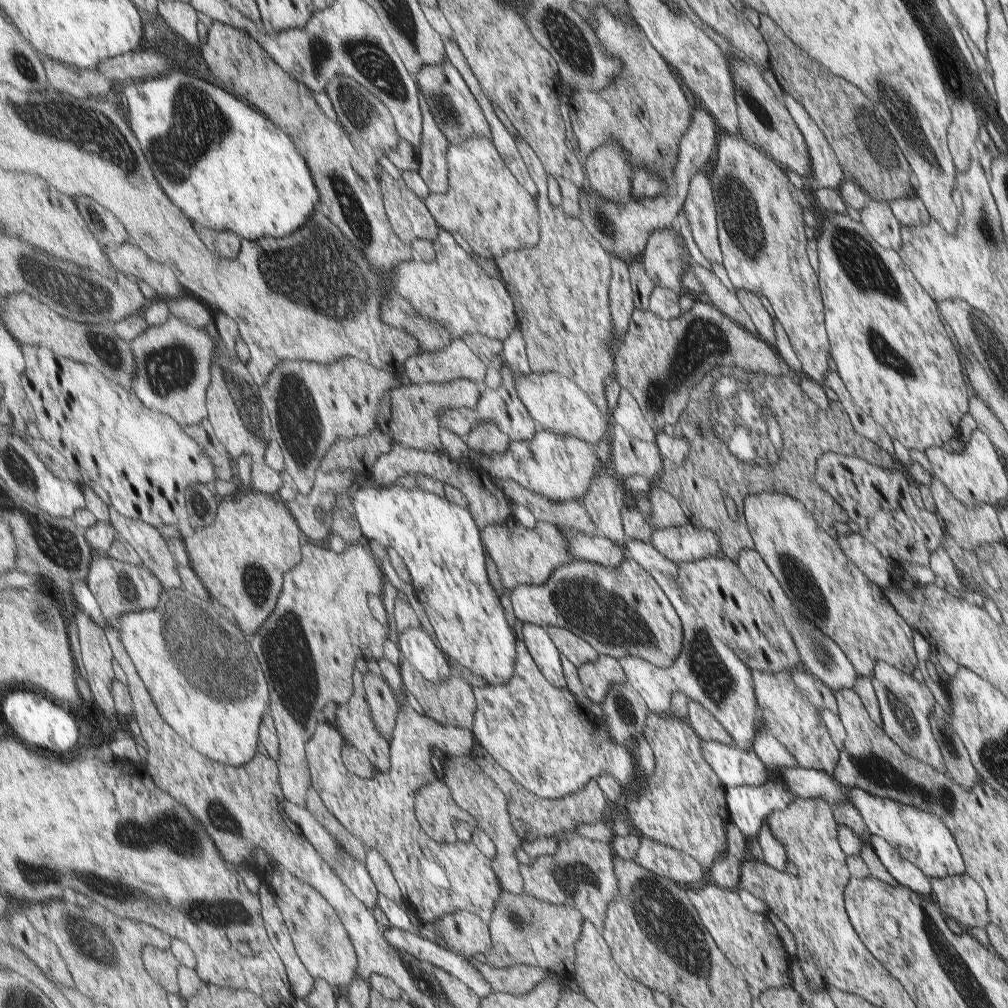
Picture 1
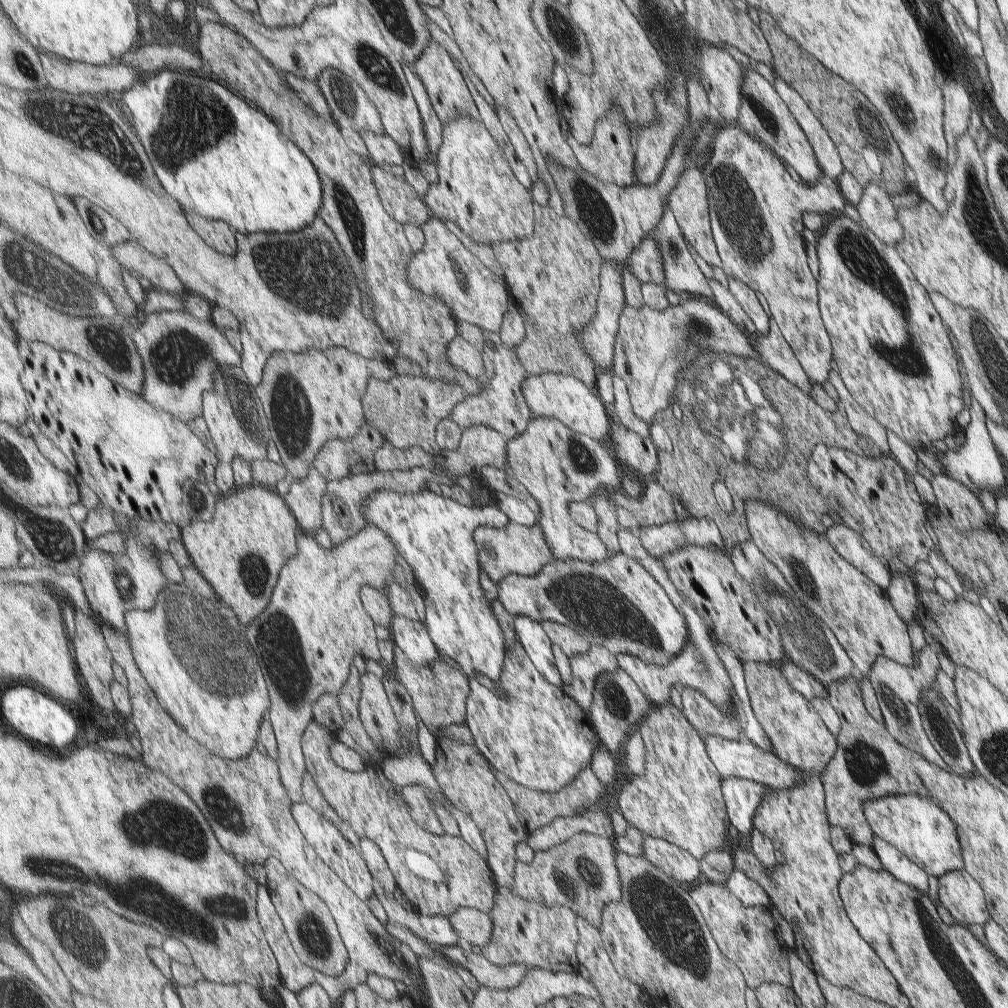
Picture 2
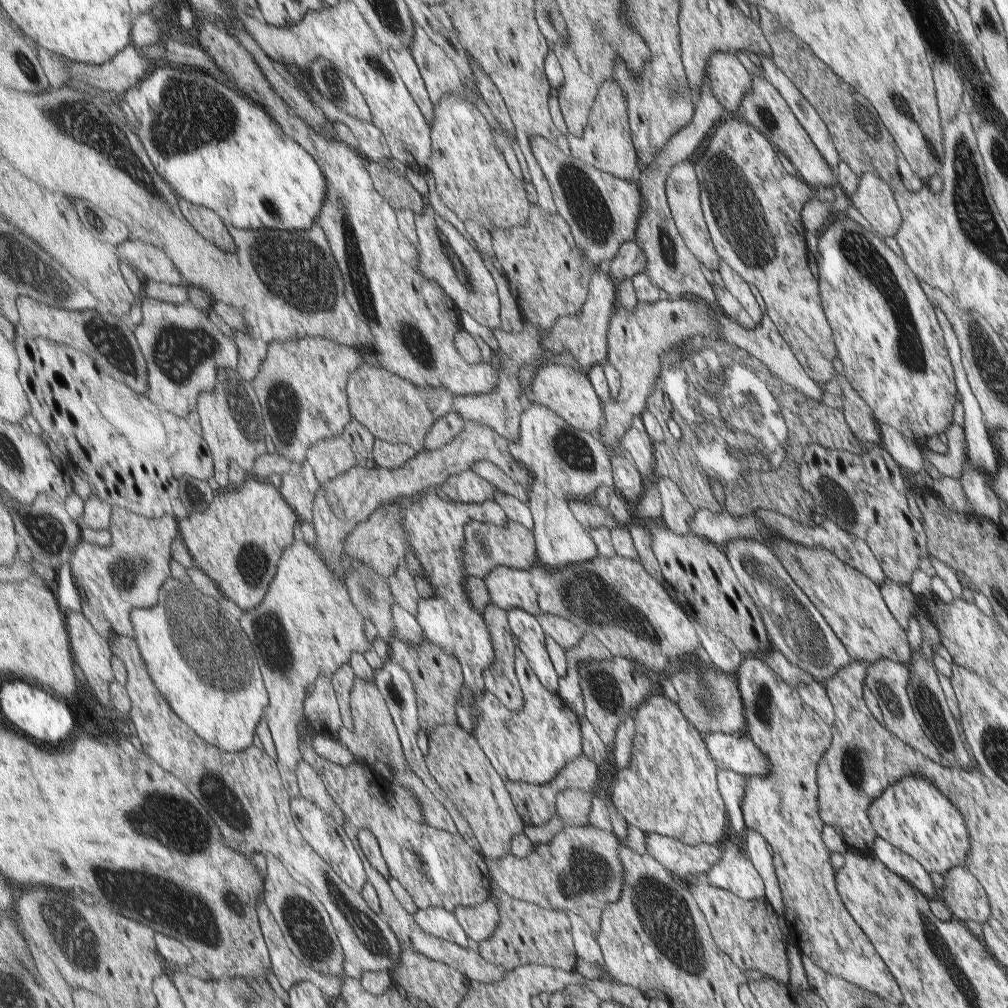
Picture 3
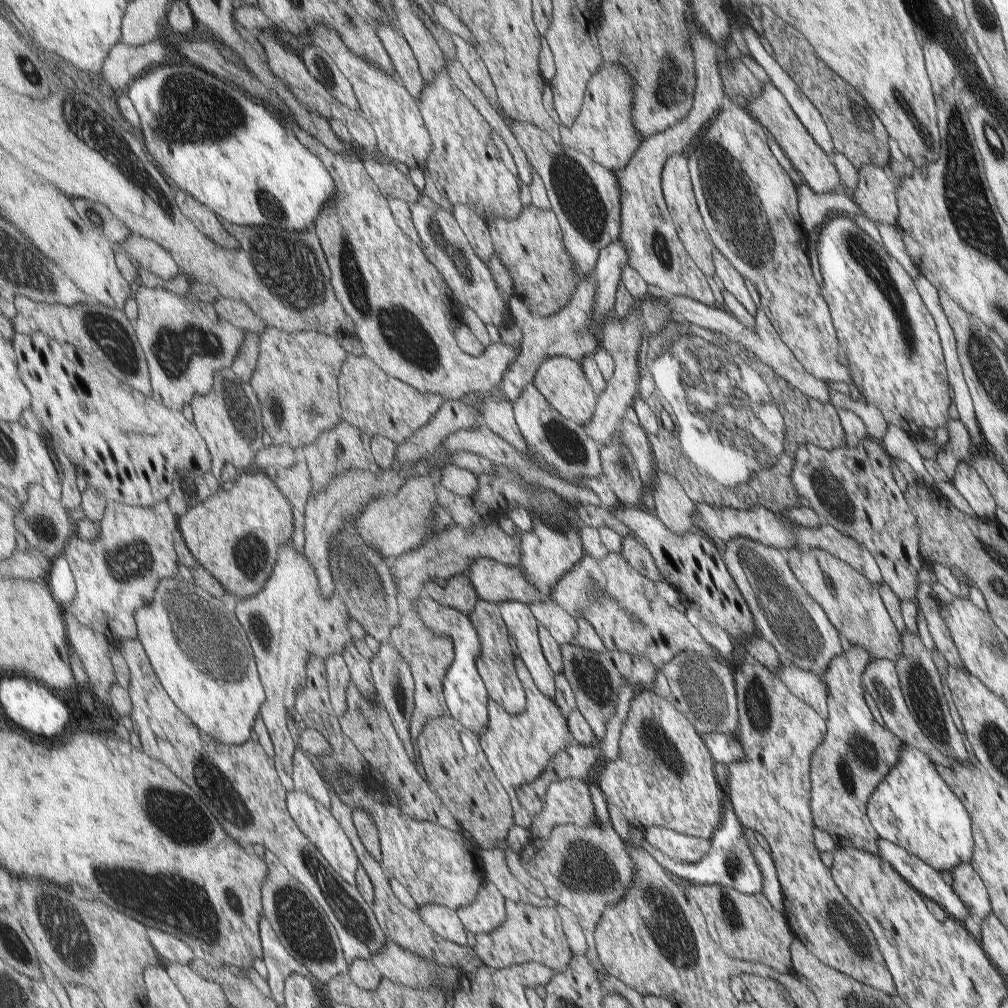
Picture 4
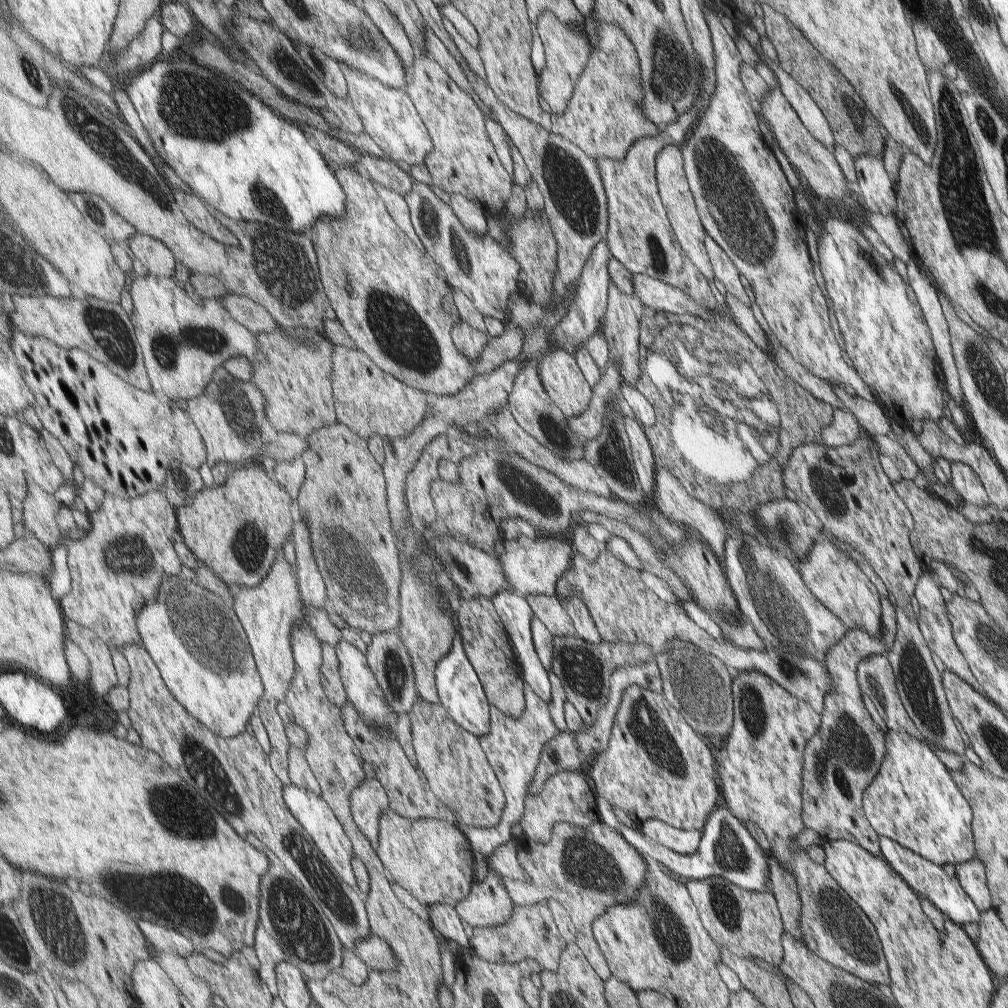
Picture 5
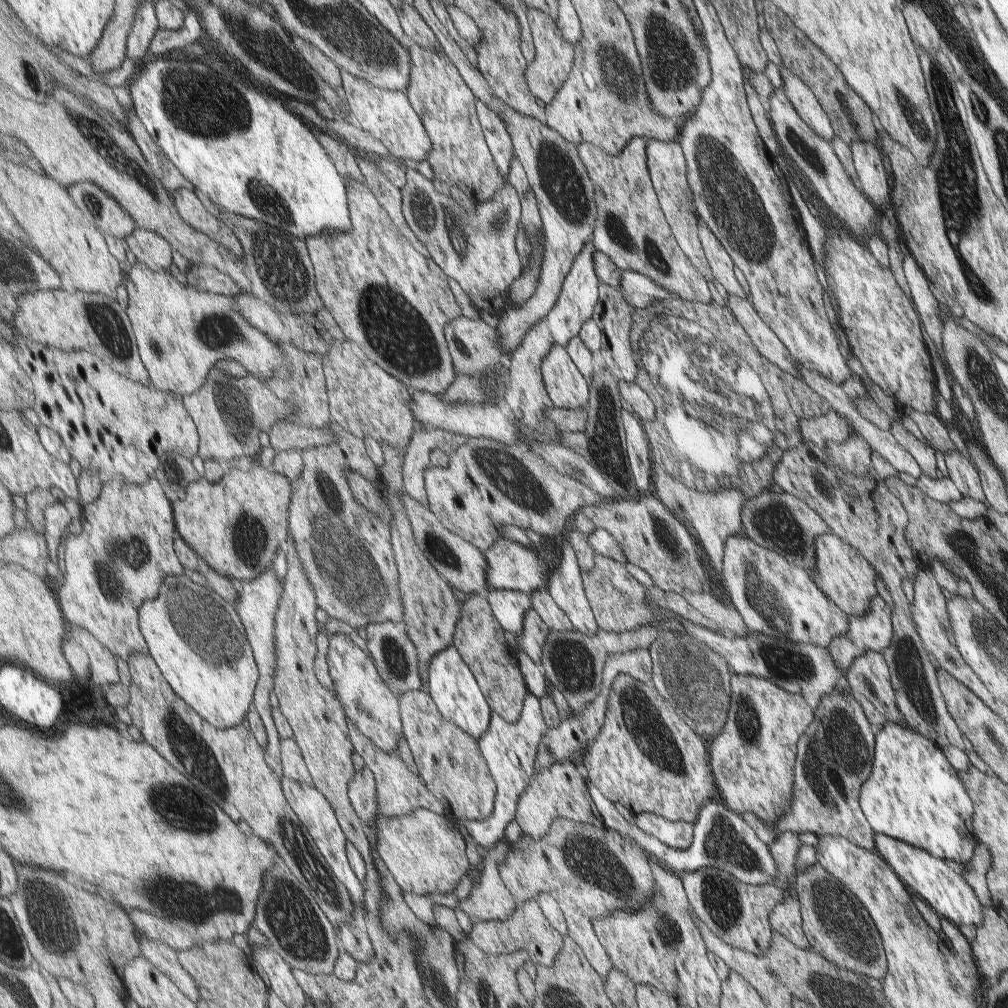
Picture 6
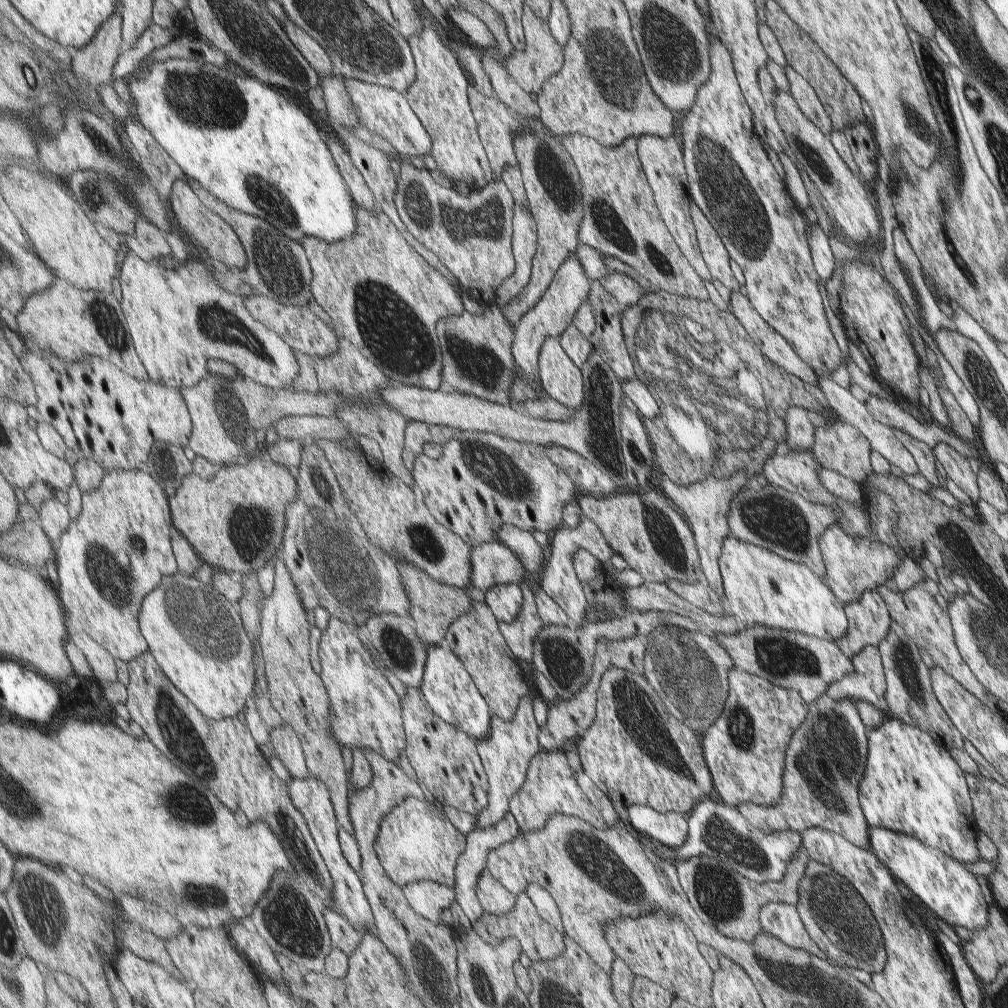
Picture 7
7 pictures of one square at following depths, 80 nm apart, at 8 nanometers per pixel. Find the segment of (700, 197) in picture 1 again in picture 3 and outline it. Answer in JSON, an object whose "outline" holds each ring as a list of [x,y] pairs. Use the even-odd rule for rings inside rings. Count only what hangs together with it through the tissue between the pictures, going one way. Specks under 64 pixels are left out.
{"outline":[[[687,160],[674,164],[669,169],[668,176],[664,182],[664,190],[667,193],[668,206],[671,208],[673,222],[679,229],[685,246],[696,255],[697,260],[703,266],[707,266],[709,270],[717,270],[719,260],[717,260],[717,254],[713,250],[713,243],[711,242],[708,228],[704,221],[698,188],[698,180],[691,161]]]}

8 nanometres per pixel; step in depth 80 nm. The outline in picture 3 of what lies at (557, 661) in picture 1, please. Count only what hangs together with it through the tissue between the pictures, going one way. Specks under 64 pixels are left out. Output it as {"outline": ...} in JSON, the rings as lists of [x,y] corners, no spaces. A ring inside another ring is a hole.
{"outline":[[[523,609],[510,610],[508,617],[517,645],[527,655],[533,670],[549,690],[557,693],[561,676],[549,654],[547,634],[540,619]]]}

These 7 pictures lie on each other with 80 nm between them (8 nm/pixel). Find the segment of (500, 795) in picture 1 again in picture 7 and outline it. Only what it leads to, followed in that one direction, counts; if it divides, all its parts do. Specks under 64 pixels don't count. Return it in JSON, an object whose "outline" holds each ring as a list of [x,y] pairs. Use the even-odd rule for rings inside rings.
{"outline":[[[411,688],[402,696],[404,701],[404,725],[408,734],[406,754],[417,777],[427,786],[442,806],[453,806],[477,818],[489,808],[490,780],[478,751],[476,739],[441,718],[429,706],[420,690]]]}

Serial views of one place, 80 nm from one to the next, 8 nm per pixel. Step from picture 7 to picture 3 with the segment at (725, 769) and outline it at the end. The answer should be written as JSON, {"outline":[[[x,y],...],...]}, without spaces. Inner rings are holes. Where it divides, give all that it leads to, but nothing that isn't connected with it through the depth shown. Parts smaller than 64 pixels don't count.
{"outline":[[[745,656],[740,662],[738,669],[736,670],[737,686],[740,687],[741,702],[744,702],[744,713],[743,716],[748,720],[748,729],[746,730],[747,736],[757,745],[759,751],[761,751],[770,764],[770,772],[762,779],[761,777],[744,777],[746,784],[744,794],[742,795],[742,802],[740,807],[742,810],[742,817],[746,828],[751,828],[766,840],[767,845],[772,851],[772,862],[775,864],[776,878],[778,880],[778,886],[782,896],[782,903],[784,906],[784,918],[786,926],[789,932],[789,939],[798,949],[801,955],[808,956],[809,959],[813,960],[813,964],[816,963],[818,967],[824,972],[839,977],[855,985],[857,988],[861,988],[865,991],[869,991],[871,994],[877,995],[895,1006],[901,1006],[904,1004],[902,994],[900,993],[900,987],[897,986],[896,979],[889,972],[888,967],[881,960],[881,957],[875,952],[869,939],[863,934],[860,926],[855,926],[856,922],[851,918],[848,911],[845,910],[844,903],[841,902],[840,898],[837,898],[838,892],[835,887],[835,873],[829,863],[829,851],[828,847],[824,846],[823,843],[823,831],[821,826],[823,822],[819,815],[819,785],[816,782],[816,766],[819,765],[820,758],[824,756],[824,752],[832,744],[832,731],[828,726],[828,723],[823,721],[823,717],[818,715],[816,711],[812,709],[808,704],[804,702],[804,699],[800,697],[795,688],[790,687],[788,683],[784,681],[778,675],[772,667],[769,667],[761,658],[757,656]]]}

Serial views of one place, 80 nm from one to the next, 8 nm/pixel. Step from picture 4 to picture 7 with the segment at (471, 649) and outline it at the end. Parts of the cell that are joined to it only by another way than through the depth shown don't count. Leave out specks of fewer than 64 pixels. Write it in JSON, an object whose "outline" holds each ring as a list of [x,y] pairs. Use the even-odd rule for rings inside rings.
{"outline":[[[433,647],[428,652],[424,681],[420,692],[426,696],[429,706],[457,728],[469,733],[474,739],[489,737],[492,730],[492,713],[489,705],[465,663],[453,652],[451,647]]]}

